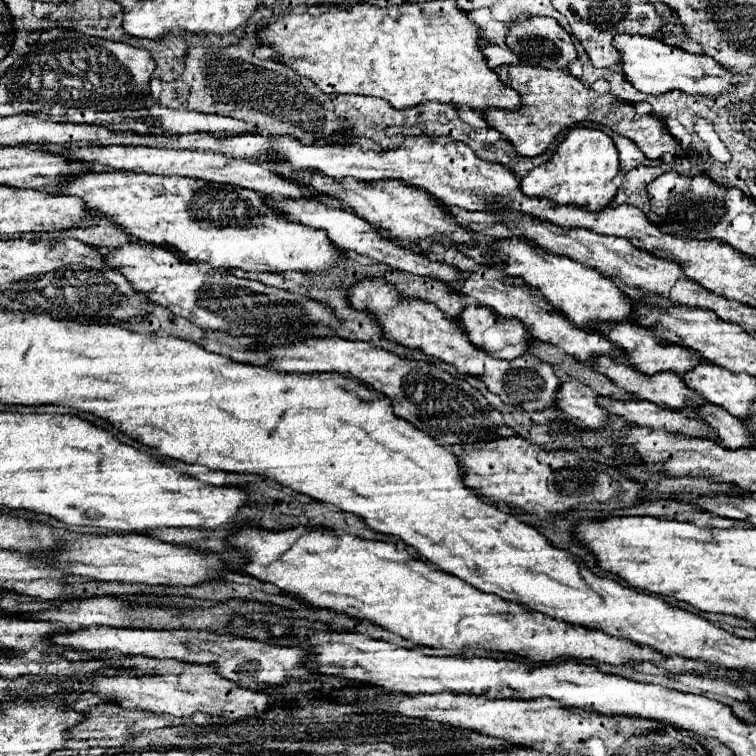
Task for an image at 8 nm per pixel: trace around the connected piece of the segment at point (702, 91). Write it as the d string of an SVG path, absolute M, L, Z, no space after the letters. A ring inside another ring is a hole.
M615 36L615 48L619 48L623 56L623 74L625 78L645 94L663 94L669 90L681 90L687 94L699 94L699 96L721 96L735 92L739 88L737 76L729 70L717 64L713 58L705 54L689 54L681 48L667 46L665 42L657 38L645 38L645 36Z

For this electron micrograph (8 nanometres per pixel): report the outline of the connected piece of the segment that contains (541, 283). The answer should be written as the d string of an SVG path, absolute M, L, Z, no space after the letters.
M523 238L503 240L493 254L497 262L505 262L509 276L523 276L529 286L539 288L545 298L579 328L593 328L599 322L635 322L633 300L627 298L609 276L599 274L595 268L569 260L567 256L549 254L535 244L525 242Z

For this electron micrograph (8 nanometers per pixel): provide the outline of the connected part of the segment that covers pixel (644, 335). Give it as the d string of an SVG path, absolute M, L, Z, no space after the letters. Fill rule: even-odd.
M613 324L613 328L601 328L601 334L605 334L605 338L609 338L617 348L621 348L625 352L625 356L633 368L647 372L649 376L653 376L657 372L677 372L679 376L685 376L697 364L703 362L695 350L659 340L651 328L645 328L639 324Z

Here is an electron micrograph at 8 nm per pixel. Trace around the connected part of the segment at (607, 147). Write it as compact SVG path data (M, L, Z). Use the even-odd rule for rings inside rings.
M573 128L559 144L549 162L533 168L521 178L521 190L533 198L547 198L559 206L581 206L587 210L605 208L615 192L615 176L619 174L619 158L613 140L597 128Z

